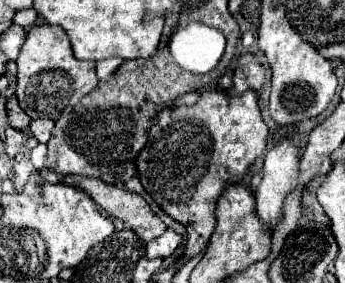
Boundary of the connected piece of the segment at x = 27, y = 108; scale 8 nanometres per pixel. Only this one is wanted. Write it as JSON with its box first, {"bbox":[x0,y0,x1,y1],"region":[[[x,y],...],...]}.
{"bbox":[16,26,96,120],"region":[[[32,26],[26,34],[26,42],[20,50],[16,60],[18,64],[18,86],[16,98],[20,108],[30,118],[50,118],[58,120],[58,116],[76,106],[96,84],[96,62],[92,60],[78,60],[72,54],[70,38],[60,26]]]}

